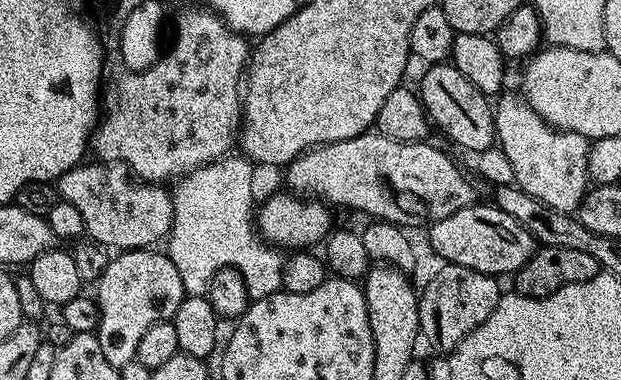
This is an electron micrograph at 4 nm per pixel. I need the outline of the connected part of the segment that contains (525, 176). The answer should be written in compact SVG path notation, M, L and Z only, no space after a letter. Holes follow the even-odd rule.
M503 91L494 108L494 134L497 147L508 154L512 165L514 184L523 192L532 194L552 210L573 213L585 198L590 178L591 141L575 132L554 128L517 91ZM515 92L515 93L514 93ZM498 103L498 104L497 104Z

